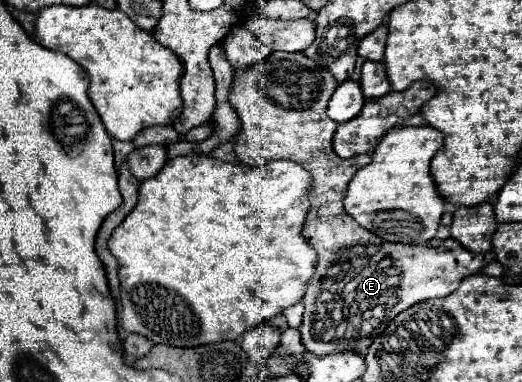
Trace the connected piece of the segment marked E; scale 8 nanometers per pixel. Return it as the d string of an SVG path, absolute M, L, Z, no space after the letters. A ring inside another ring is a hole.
M272 53L266 61L250 67L244 71L244 75L236 75L232 89L230 89L230 103L234 111L240 117L242 131L236 135L236 157L248 166L263 166L274 159L288 159L294 163L300 163L304 169L308 169L314 177L314 189L312 189L312 207L308 211L306 223L304 223L304 237L318 253L318 267L316 267L316 279L312 279L308 285L308 291L304 295L304 321L300 327L302 343L304 347L318 355L332 355L340 351L354 351L358 355L366 355L368 347L372 345L370 339L380 335L388 323L402 313L404 309L416 305L418 301L426 301L432 297L446 297L460 281L468 275L478 273L486 263L494 261L494 253L470 253L466 251L456 239L446 239L438 247L428 245L398 245L388 243L374 233L360 227L346 211L344 211L344 191L354 177L354 173L368 165L372 161L370 155L358 155L352 159L340 159L332 149L332 135L336 129L336 123L328 119L326 105L332 97L338 83L334 77L322 69L310 63L304 53Z

